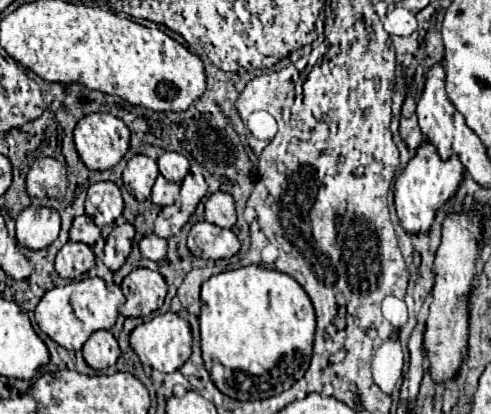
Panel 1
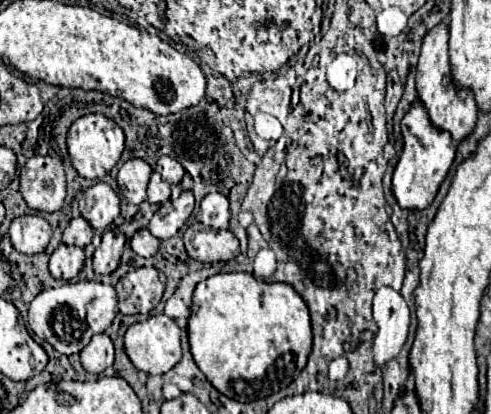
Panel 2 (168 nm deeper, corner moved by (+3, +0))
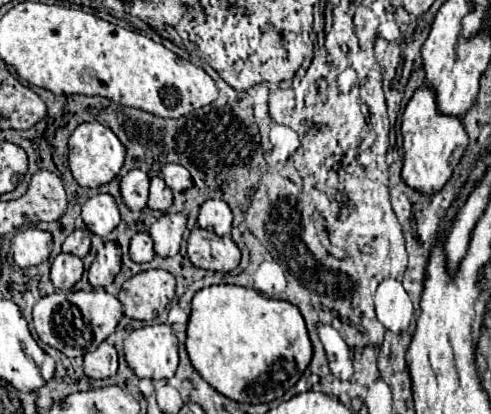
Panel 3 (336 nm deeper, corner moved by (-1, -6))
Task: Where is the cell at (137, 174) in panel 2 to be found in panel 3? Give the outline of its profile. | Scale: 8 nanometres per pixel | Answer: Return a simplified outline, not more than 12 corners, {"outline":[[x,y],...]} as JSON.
{"outline":[[141,169],[121,179],[121,195],[131,211],[147,207],[149,175]]}

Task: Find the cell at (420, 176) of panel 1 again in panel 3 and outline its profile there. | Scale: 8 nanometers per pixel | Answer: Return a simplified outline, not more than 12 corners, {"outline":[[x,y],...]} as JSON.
{"outline":[[419,87],[403,113],[401,179],[423,195],[449,181],[463,123]]}

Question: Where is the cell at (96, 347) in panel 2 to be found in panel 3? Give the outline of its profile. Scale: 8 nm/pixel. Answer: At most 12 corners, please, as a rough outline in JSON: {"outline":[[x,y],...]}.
{"outline":[[109,341],[85,355],[89,379],[117,373],[117,351]]}

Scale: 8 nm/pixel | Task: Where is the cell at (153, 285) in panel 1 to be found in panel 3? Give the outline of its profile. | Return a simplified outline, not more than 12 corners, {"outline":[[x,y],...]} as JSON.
{"outline":[[149,269],[117,295],[131,319],[153,321],[175,297],[175,277]]}

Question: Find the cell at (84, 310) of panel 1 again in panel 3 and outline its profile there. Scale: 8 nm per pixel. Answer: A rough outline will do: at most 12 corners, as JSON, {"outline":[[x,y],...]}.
{"outline":[[105,289],[41,297],[39,339],[69,359],[95,351],[123,317]]}

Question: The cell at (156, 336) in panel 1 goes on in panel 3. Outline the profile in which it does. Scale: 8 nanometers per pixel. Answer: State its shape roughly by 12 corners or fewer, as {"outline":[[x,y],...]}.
{"outline":[[149,325],[125,339],[137,377],[171,379],[177,335]]}

